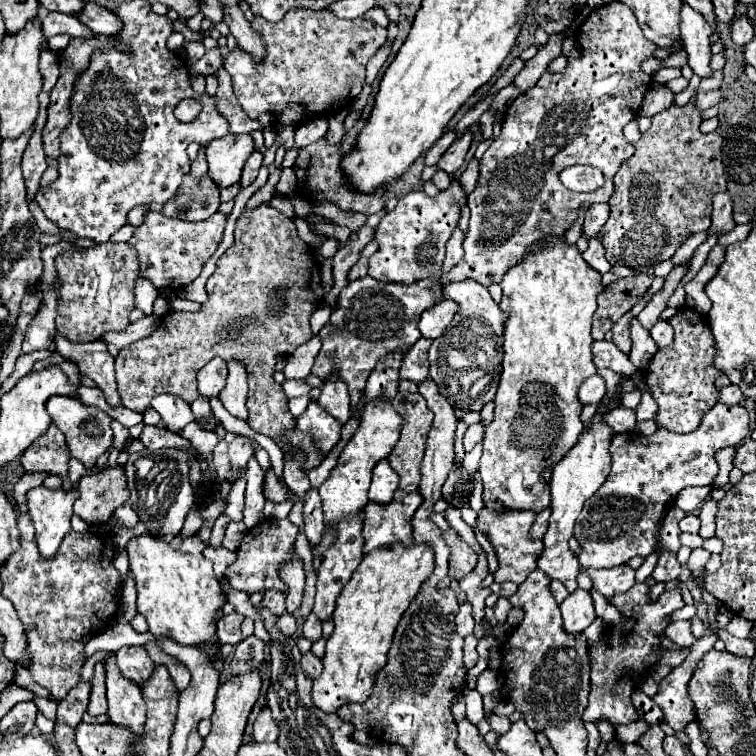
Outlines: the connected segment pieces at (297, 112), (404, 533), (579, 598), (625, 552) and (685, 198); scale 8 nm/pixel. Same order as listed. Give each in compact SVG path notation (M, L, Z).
M288 10L280 22L268 22L266 18L254 18L252 28L262 34L264 44L266 44L266 56L258 64L248 52L240 50L238 46L228 52L224 58L224 68L232 76L232 86L238 102L246 110L246 114L256 120L262 114L270 114L274 120L272 124L276 126L276 140L274 144L264 152L264 166L274 162L274 154L280 144L284 144L284 150L290 150L294 146L294 132L300 128L304 122L312 120L314 116L328 116L332 110L346 108L362 90L364 86L364 72L366 72L366 62L374 56L374 52L386 42L386 28L364 20L342 20L336 18L328 10Z
M396 490L392 502L388 504L368 502L364 506L364 526L362 526L362 536L366 540L364 554L394 542L404 542L406 546L412 544L414 538L410 518L414 516L420 504L422 498L418 490L412 494L400 494L400 490Z
M586 590L572 592L562 604L562 626L568 634L580 634L596 620L596 612L592 606L592 596Z
M716 402L704 414L700 426L690 434L676 434L660 428L652 436L638 436L638 434L616 436L610 444L612 470L606 482L602 484L602 488L588 498L576 520L574 538L580 542L582 548L578 562L588 568L614 568L626 564L634 556L642 556L642 558L650 556L656 548L658 520L674 502L678 492L686 486L710 486L718 474L718 462L714 454L726 446L738 446L748 436L748 432L750 432L750 416L742 404L728 406Z
M722 70L712 72L712 76L702 78L696 94L688 104L672 104L666 110L652 116L652 126L642 134L642 140L634 144L636 152L614 176L614 194L610 198L610 218L602 226L602 246L610 264L624 264L634 272L646 272L662 262L672 258L672 254L686 242L688 236L708 230L712 196L726 190L726 176L722 164L722 136L718 132L702 134L700 122L702 114L696 110L696 96L708 90L718 90L722 86Z

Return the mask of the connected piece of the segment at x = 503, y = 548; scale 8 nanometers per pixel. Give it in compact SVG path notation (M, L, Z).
M484 506L478 512L478 518L476 518L478 532L488 538L488 542L496 548L496 554L498 554L498 576L494 576L496 582L512 580L520 584L526 580L526 576L532 570L536 570L536 560L542 552L542 544L540 544L542 540L528 538L528 530L534 520L536 520L536 514L532 514L532 510L504 510L504 514L492 514L492 510Z

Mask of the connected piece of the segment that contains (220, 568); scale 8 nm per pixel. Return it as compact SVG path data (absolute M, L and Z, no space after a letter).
M208 546L208 548L204 550L204 556L208 556L208 558L212 560L212 564L214 564L214 574L216 574L216 578L218 578L218 582L222 582L226 568L236 560L236 552L230 552L230 550L226 550L226 548L210 548L210 546Z

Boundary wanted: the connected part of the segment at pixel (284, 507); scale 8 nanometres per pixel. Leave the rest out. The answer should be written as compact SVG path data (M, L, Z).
M268 502L264 506L264 516L266 518L286 518L288 512L292 508L292 502L280 502L280 504L274 504L274 502Z

